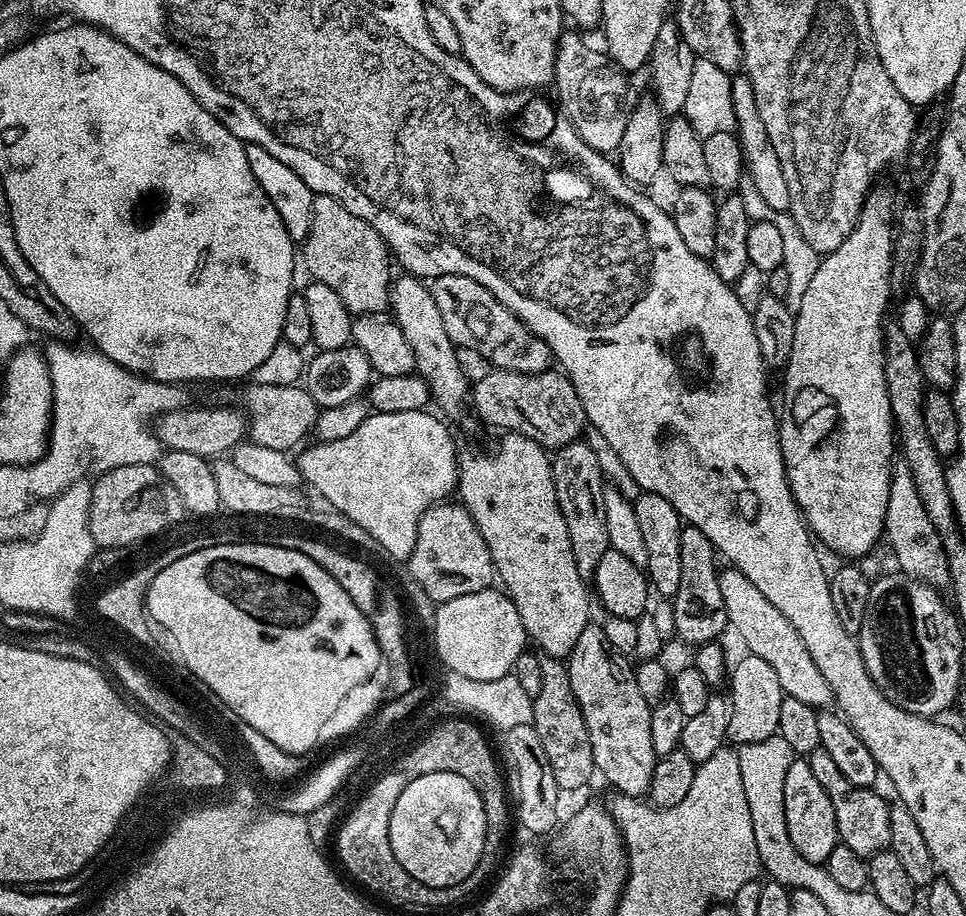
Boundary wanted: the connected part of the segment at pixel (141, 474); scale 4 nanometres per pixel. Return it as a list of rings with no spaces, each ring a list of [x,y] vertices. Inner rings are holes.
[[[151,464],[118,466],[97,476],[92,486],[88,525],[94,542],[104,550],[114,547],[131,549],[151,536],[185,519],[184,503],[174,486]]]

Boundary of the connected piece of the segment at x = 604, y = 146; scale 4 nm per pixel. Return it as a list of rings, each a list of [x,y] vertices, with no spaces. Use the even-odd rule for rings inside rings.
[[[576,30],[560,33],[552,75],[554,89],[564,107],[563,115],[572,123],[582,142],[594,150],[612,154],[619,149],[622,133],[626,131],[629,109],[624,108],[624,95],[628,92],[629,77],[608,57],[607,51],[588,48],[579,35],[583,36]]]

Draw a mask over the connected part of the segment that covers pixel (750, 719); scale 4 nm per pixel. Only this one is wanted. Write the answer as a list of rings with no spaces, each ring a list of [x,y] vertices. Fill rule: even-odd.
[[[747,653],[737,663],[734,662],[728,678],[730,688],[730,722],[728,737],[737,745],[760,742],[777,733],[779,711],[785,694],[781,688],[778,674],[758,655]]]

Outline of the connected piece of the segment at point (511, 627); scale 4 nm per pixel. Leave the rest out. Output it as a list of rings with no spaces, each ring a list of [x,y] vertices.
[[[494,586],[475,591],[474,594],[459,595],[443,601],[435,609],[435,624],[432,629],[434,644],[439,658],[444,662],[445,669],[463,674],[466,678],[490,681],[509,675],[514,669],[518,657],[527,649],[528,639],[521,615],[513,600],[507,596],[503,589]]]

